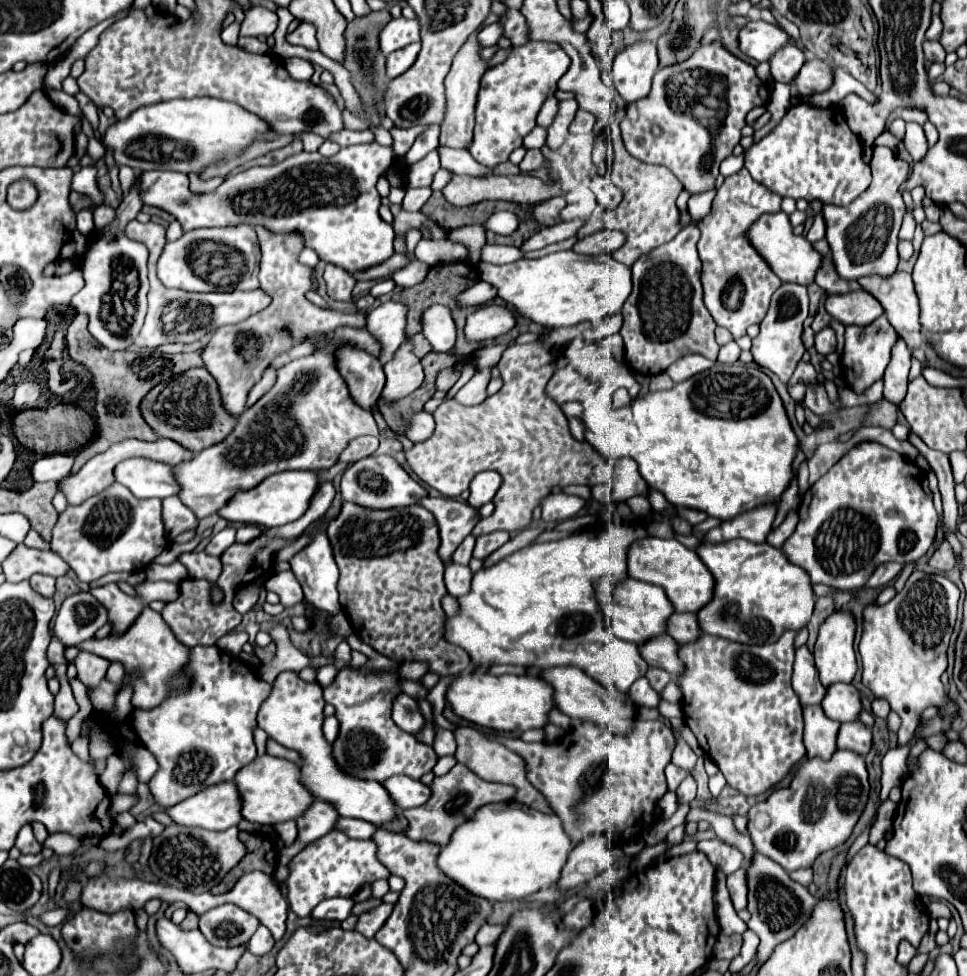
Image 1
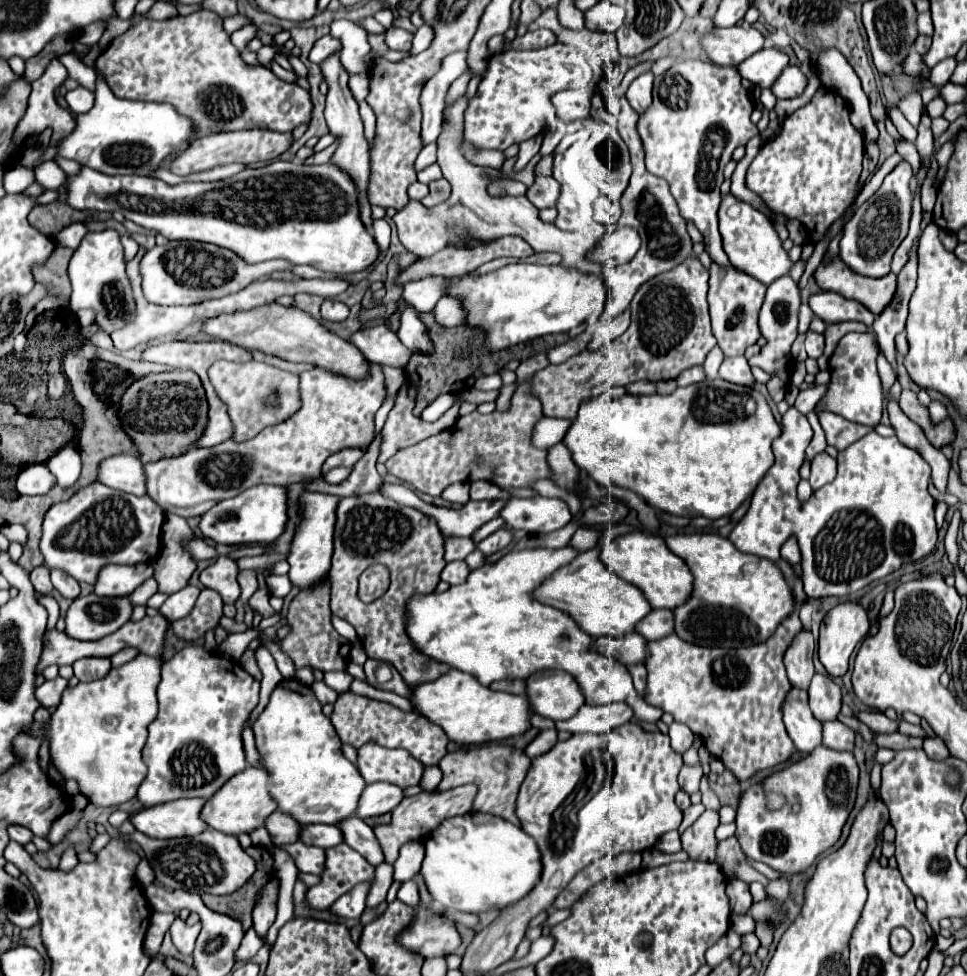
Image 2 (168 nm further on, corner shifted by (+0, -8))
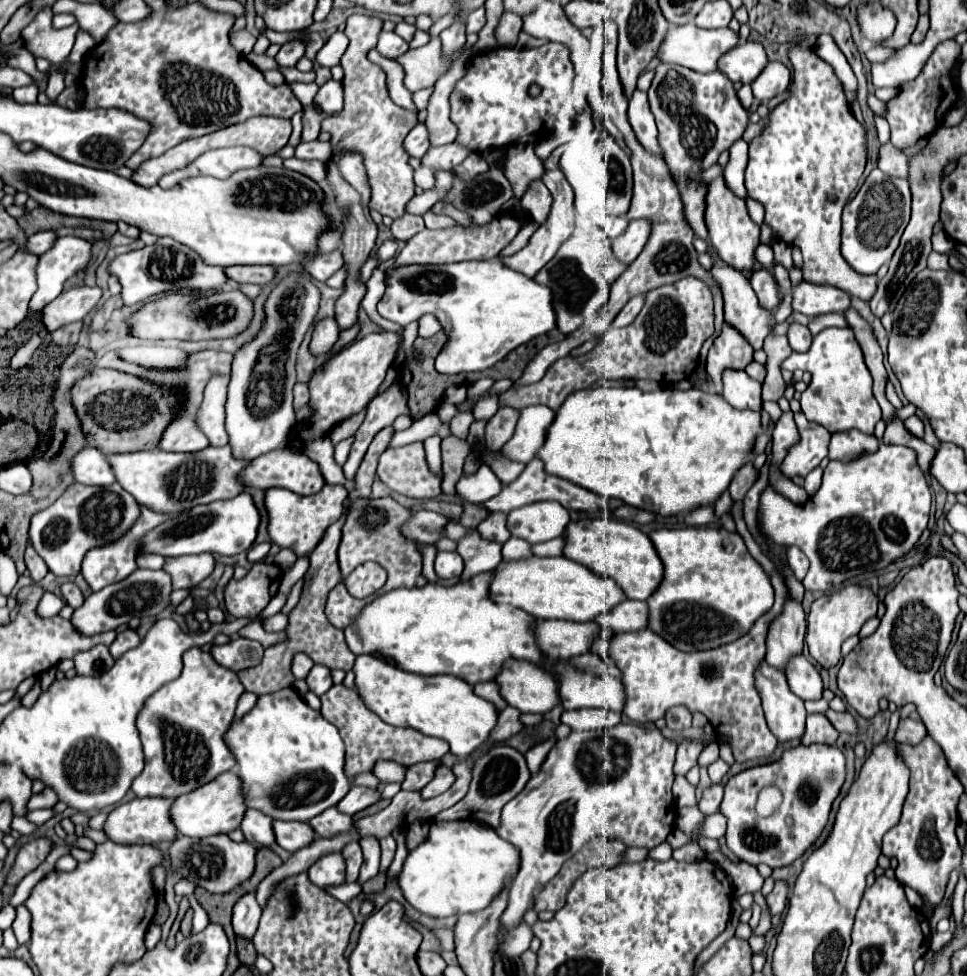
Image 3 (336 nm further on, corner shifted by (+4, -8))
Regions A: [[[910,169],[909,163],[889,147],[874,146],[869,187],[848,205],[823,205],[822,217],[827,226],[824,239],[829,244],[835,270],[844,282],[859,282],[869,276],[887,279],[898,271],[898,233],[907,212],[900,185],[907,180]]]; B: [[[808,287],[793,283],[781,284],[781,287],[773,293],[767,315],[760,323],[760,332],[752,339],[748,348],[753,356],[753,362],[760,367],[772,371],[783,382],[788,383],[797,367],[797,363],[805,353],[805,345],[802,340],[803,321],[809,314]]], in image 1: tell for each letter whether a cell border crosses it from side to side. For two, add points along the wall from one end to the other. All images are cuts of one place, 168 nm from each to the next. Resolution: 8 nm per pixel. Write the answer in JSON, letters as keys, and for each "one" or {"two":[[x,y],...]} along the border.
{"A":"one","B":"one"}

